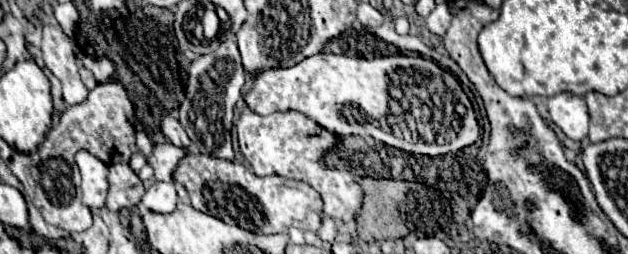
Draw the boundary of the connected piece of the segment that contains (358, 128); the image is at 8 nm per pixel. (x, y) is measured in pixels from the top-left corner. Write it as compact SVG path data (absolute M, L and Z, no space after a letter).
M319 52L309 56L295 66L289 68L267 68L259 70L251 76L251 88L245 94L247 106L261 116L273 112L301 112L321 128L331 134L357 134L357 136L373 136L375 140L405 150L413 154L441 156L447 152L457 152L461 148L471 146L479 140L479 124L473 112L473 106L463 92L457 78L441 70L431 58L423 58L417 54L397 54L397 56L379 56L379 58L349 58L335 56L329 52Z

